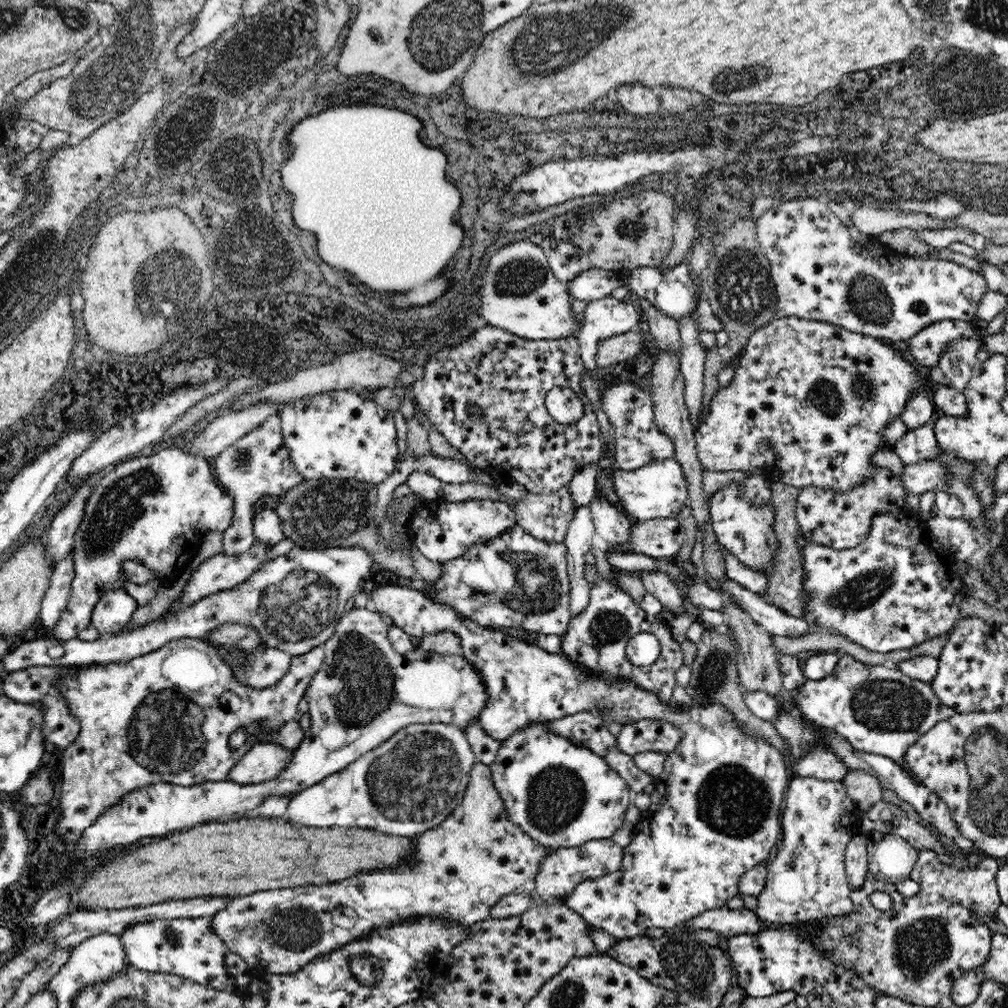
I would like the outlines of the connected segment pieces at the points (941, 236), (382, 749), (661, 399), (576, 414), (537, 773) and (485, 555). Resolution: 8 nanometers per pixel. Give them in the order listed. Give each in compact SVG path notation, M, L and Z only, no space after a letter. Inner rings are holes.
M920 230L920 232L916 232L916 236L936 250L950 248L952 242L960 242L960 244L968 244L970 248L982 252L988 244L986 236L974 234L974 232L964 232L964 230Z
M410 724L388 738L376 750L354 760L344 770L298 792L288 804L288 822L314 828L374 828L390 836L422 836L444 822L464 800L472 766L480 764L468 742L468 734L452 724Z
M660 352L660 358L654 366L654 374L650 374L650 388L652 388L652 402L654 402L654 424L658 426L660 432L672 438L674 450L676 450L676 460L684 470L684 476L688 480L688 500L690 508L696 516L698 530L704 530L704 524L710 524L710 504L708 498L704 496L704 476L702 476L702 464L698 460L698 450L696 450L696 430L690 422L690 412L686 406L686 380L680 370L680 358L674 352Z
M552 386L546 394L544 406L548 408L548 414L564 426L574 424L584 416L584 402L568 386Z
M544 722L530 724L522 732L506 738L498 758L490 764L490 768L492 782L504 800L510 820L550 852L558 848L576 848L590 840L612 840L612 836L626 822L628 806L634 804L634 792L630 790L628 782L604 758L574 746L574 742L566 738L554 736L544 728Z
M514 526L494 540L472 544L464 556L444 562L444 576L430 590L430 596L482 628L516 628L538 636L564 636L574 618L574 612L570 612L572 582L568 578L568 548L564 542L542 542Z

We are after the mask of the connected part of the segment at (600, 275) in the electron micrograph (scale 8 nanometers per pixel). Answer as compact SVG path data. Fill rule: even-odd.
M592 268L578 274L572 282L568 282L568 292L574 300L596 302L596 300L610 298L612 292L620 286L626 286L624 278L616 278L612 276L612 272Z

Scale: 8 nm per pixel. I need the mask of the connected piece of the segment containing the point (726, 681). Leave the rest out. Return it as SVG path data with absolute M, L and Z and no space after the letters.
M720 626L720 628L708 628L702 636L702 640L696 644L696 658L692 668L692 680L690 680L690 688L688 694L692 696L696 706L712 706L712 704L720 704L726 712L730 712L738 722L744 722L752 732L760 734L762 738L766 738L778 752L784 752L784 740L782 734L778 732L778 728L772 722L766 722L762 718L756 718L754 712L746 706L744 702L744 690L740 688L740 672L738 672L738 640L732 638L730 630Z

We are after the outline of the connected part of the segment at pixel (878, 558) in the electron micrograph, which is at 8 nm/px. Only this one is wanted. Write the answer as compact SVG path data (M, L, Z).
M884 512L884 516L876 514L872 518L872 532L868 534L868 540L844 552L812 542L800 530L798 546L802 554L804 590L808 594L806 622L812 628L822 628L828 634L844 636L848 642L880 654L908 650L956 628L960 604L968 596L964 582L956 574L958 558L938 542L934 532L928 528L928 522L922 520L918 512L900 512L896 516L888 516L888 512Z

